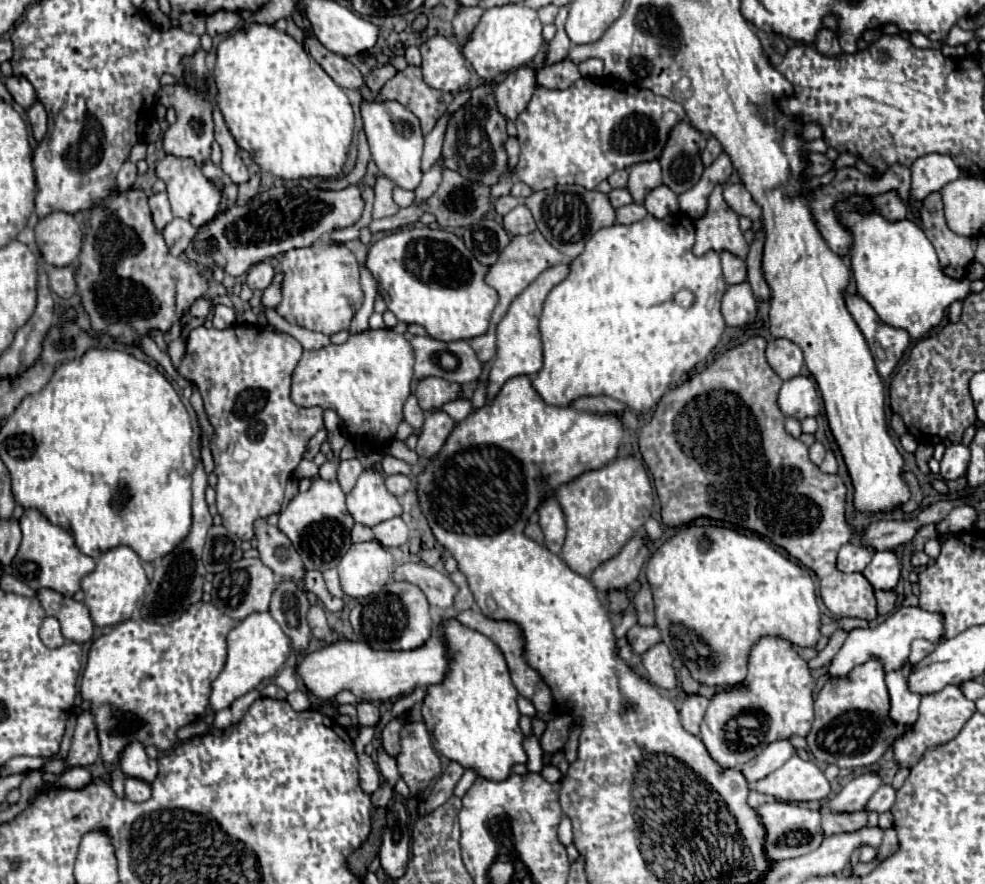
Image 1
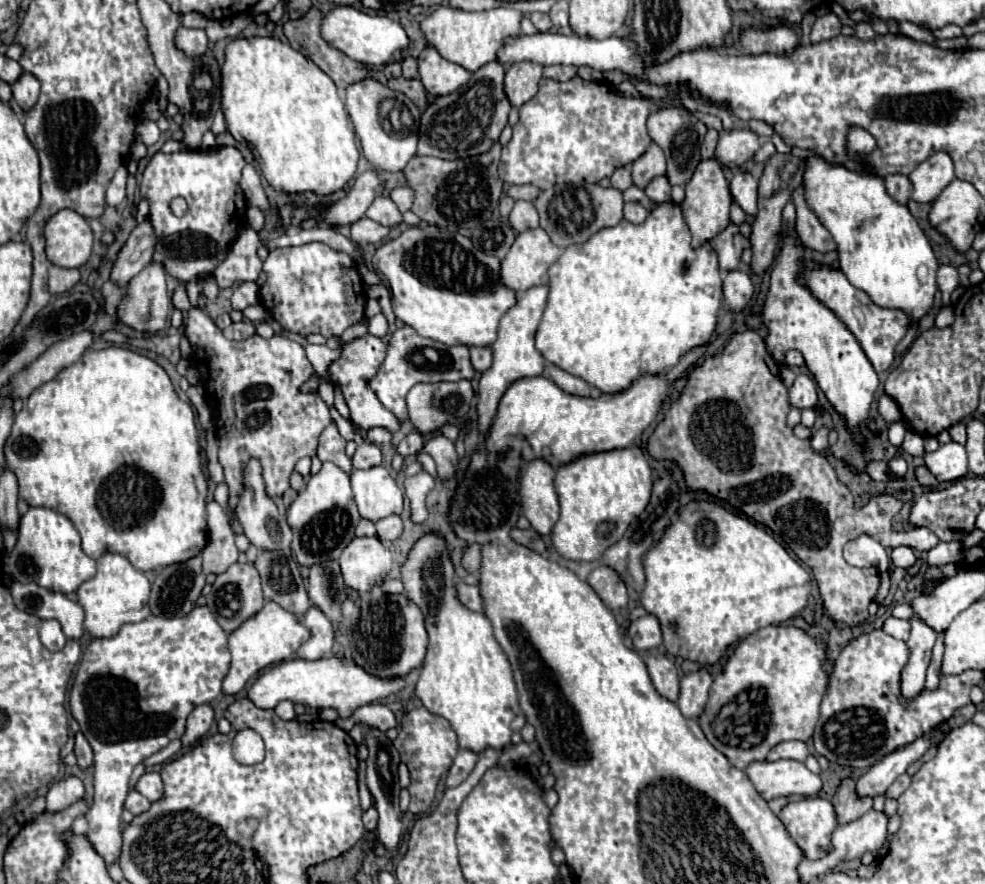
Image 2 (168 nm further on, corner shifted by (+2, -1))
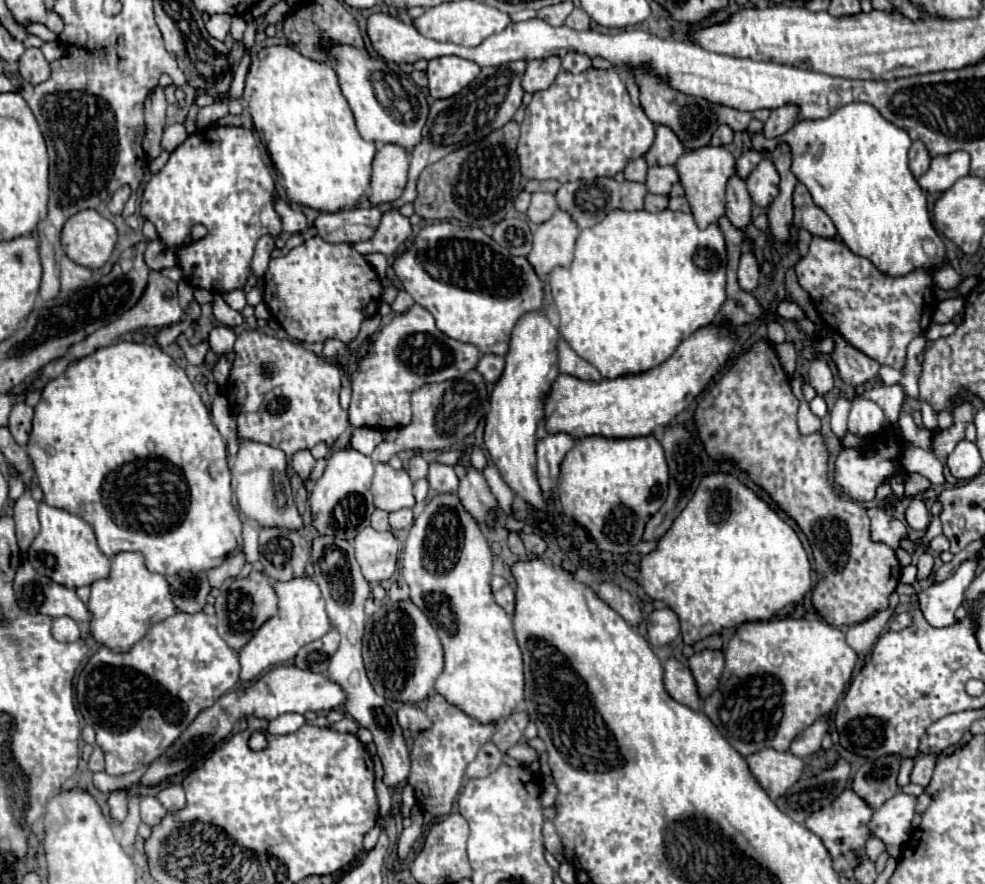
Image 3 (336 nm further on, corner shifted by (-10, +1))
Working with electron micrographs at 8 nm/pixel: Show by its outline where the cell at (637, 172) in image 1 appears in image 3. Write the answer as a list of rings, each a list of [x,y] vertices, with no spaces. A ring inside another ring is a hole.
[[[655,126],[655,142],[647,150],[645,160],[649,166],[675,164],[679,160],[679,156],[683,154],[683,150],[685,148],[681,146],[681,142],[673,134],[673,130],[669,130],[669,126]]]

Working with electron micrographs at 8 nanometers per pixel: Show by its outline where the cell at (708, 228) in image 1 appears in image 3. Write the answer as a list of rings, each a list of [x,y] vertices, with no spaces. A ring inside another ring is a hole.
[[[701,146],[701,150],[685,150],[675,162],[679,182],[685,190],[685,198],[691,206],[695,222],[699,228],[707,228],[725,214],[725,186],[735,170],[735,158],[723,146]]]

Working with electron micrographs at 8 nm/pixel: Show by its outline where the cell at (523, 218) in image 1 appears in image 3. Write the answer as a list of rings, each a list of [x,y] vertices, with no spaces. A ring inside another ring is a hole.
[[[535,192],[531,198],[531,206],[527,210],[527,218],[535,224],[547,222],[557,210],[557,200],[553,192]]]

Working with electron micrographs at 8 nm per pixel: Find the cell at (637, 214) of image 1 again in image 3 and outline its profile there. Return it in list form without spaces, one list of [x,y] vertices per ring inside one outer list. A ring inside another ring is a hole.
[[[647,194],[645,196],[645,210],[647,212],[661,212],[667,208],[669,198],[667,196],[659,196],[659,194]]]

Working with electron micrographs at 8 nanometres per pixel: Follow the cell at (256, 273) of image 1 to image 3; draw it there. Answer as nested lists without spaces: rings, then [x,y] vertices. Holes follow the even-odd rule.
[[[261,236],[255,244],[255,256],[253,256],[253,262],[251,262],[251,272],[255,276],[263,276],[265,270],[267,270],[267,264],[271,260],[271,252],[275,250],[275,236]]]

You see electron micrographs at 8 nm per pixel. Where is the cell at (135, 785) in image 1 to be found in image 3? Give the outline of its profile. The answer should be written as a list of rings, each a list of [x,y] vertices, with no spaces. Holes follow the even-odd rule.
[[[143,798],[141,800],[141,822],[147,824],[149,828],[157,826],[157,822],[161,822],[161,818],[165,818],[167,810],[161,806],[161,802],[157,798]]]

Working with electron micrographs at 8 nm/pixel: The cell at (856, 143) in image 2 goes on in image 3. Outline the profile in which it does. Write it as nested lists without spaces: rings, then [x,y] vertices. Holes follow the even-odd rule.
[[[853,102],[829,114],[827,118],[799,120],[783,136],[783,140],[791,146],[791,172],[801,184],[807,186],[813,202],[827,212],[837,228],[839,238],[849,246],[851,252],[871,260],[881,272],[889,276],[905,276],[915,268],[927,268],[933,272],[933,282],[943,290],[955,290],[961,284],[963,278],[949,264],[945,264],[945,244],[931,224],[925,192],[909,170],[907,152],[911,146],[911,138],[905,130],[885,120],[875,106]],[[925,242],[935,246],[933,254],[929,254]]]

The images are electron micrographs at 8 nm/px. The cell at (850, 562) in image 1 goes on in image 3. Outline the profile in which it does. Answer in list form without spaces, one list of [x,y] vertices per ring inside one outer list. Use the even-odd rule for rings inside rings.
[[[879,506],[869,508],[871,518],[871,536],[877,542],[885,542],[893,550],[899,548],[899,540],[907,536],[907,524],[887,516]]]

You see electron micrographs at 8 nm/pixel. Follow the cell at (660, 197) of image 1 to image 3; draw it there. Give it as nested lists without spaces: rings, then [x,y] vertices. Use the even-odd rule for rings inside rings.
[[[651,166],[647,170],[645,184],[651,194],[669,194],[675,182],[679,182],[679,176],[673,166]]]

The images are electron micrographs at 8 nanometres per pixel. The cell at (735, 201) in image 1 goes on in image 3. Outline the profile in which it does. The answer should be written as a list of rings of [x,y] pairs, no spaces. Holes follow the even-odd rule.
[[[763,158],[747,176],[747,188],[757,206],[767,208],[775,200],[779,194],[779,174],[769,158]]]

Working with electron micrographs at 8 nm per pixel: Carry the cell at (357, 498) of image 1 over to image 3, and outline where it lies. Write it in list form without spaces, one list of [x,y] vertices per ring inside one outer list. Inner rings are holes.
[[[375,464],[375,478],[371,492],[375,496],[375,506],[385,512],[395,512],[401,508],[413,508],[413,484],[405,470],[395,470],[389,464]]]

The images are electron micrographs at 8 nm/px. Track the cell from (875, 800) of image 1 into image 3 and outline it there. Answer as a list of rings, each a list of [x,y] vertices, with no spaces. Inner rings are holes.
[[[925,754],[925,756],[917,758],[913,774],[911,774],[911,782],[927,786],[929,780],[931,780],[931,776],[933,776],[935,764],[937,764],[937,754]]]

